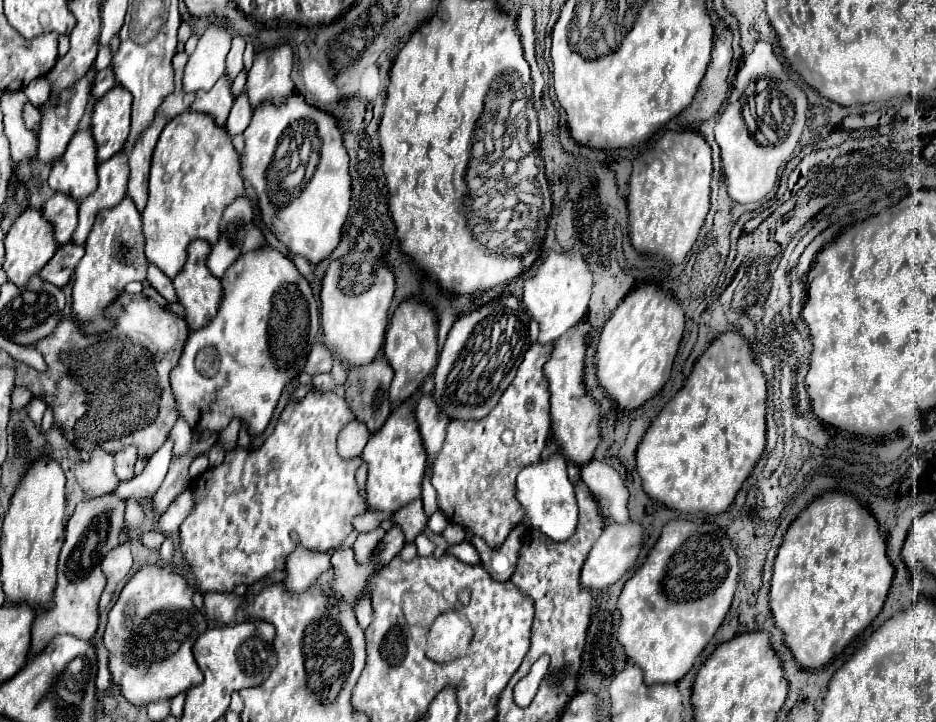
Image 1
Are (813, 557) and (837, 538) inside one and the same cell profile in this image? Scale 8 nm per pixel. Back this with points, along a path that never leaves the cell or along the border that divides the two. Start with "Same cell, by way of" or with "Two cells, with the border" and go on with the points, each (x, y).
Same cell, by way of (824, 546)

